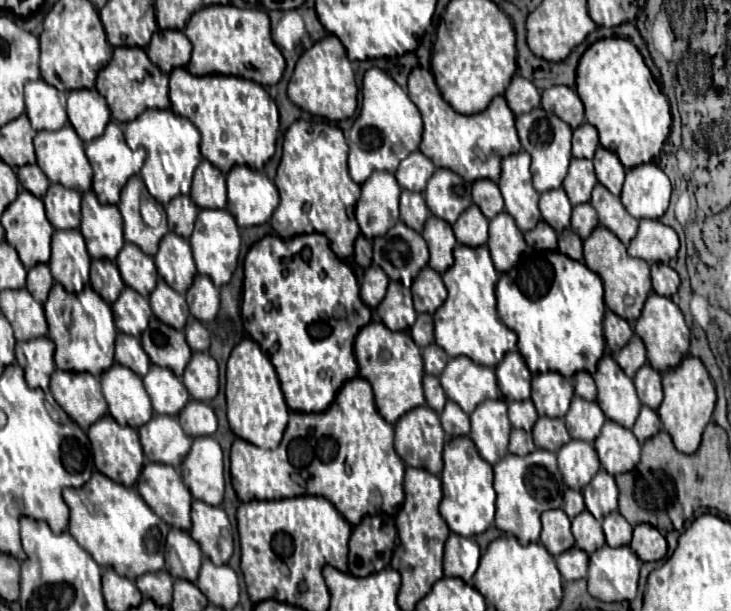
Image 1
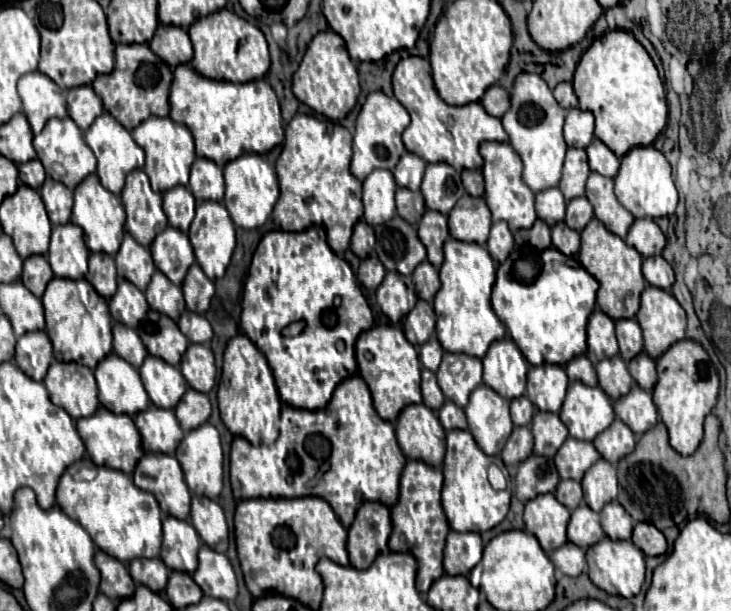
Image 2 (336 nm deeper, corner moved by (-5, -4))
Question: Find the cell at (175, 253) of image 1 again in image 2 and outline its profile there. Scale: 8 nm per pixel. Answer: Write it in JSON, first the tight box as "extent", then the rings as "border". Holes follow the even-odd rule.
{"extent":[150,226,194,284],"border":[[[168,226],[150,246],[154,264],[174,284],[182,284],[188,268],[194,264],[194,252],[188,236],[178,228]]]}

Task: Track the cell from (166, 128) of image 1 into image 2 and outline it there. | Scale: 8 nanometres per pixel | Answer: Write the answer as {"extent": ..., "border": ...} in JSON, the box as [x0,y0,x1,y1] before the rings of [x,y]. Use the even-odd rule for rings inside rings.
{"extent":[132,116,196,194],"border":[[[150,116],[148,120],[144,120],[140,126],[132,130],[132,138],[146,152],[144,172],[148,174],[154,192],[162,194],[168,188],[174,188],[178,184],[182,186],[188,184],[188,172],[192,162],[196,160],[196,152],[194,152],[194,138],[188,132],[188,128],[184,128],[184,124],[178,124],[168,116],[166,118]]]}

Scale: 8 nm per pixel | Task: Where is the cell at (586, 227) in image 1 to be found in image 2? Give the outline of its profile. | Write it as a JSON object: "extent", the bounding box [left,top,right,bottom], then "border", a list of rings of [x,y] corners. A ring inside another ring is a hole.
{"extent":[564,196,594,232],"border":[[[580,196],[580,198],[572,198],[572,200],[568,202],[564,222],[566,222],[572,230],[580,232],[592,218],[594,218],[592,204],[588,204],[588,200],[586,200],[584,196]]]}

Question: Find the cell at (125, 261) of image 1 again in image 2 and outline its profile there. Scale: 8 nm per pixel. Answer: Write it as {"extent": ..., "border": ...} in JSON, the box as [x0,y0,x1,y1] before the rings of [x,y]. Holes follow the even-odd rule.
{"extent":[116,232,156,290],"border":[[[128,232],[124,234],[122,246],[116,254],[116,268],[118,268],[118,276],[130,280],[140,290],[148,286],[148,280],[152,278],[156,270],[150,250],[138,244]]]}

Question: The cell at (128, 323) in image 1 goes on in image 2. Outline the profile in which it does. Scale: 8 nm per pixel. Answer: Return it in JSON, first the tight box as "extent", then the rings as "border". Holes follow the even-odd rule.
{"extent":[108,280,148,328],"border":[[[122,280],[118,282],[116,294],[108,302],[110,314],[116,322],[122,322],[130,328],[136,328],[136,324],[146,316],[148,302],[142,290],[138,290],[132,282]]]}

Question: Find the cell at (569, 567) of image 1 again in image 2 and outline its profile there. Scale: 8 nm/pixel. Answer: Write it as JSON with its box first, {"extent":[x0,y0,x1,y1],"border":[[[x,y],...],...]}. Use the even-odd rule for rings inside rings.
{"extent":[550,542,586,576],"border":[[[566,542],[564,546],[556,548],[550,554],[552,564],[562,570],[566,576],[578,576],[586,570],[586,558],[584,558],[584,550],[572,542]]]}

